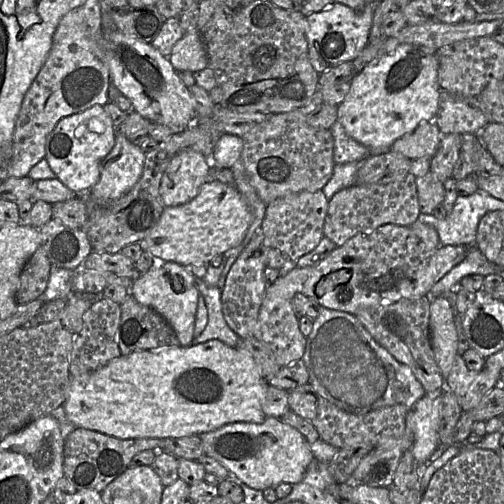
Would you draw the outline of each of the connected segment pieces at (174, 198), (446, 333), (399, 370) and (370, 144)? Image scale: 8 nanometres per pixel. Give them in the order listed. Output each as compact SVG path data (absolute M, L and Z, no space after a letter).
M185 149L176 154L163 172L160 194L166 207L175 207L193 200L201 186L209 181L210 167L206 157Z
M445 296L431 300L429 330L435 361L445 380L451 370L458 346L454 310Z
M324 307L321 309L313 321L311 333L306 337L306 348L302 359L309 373L309 383L321 396L348 413L363 415L396 404L403 404L409 410L426 394L412 370L398 362L371 336L357 317L348 312Z
M401 44L393 53L380 57L356 73L348 95L338 105L337 120L346 133L363 144L371 154L387 152L397 139L413 132L421 123L433 122L438 111L440 92L437 54L425 52L411 44Z

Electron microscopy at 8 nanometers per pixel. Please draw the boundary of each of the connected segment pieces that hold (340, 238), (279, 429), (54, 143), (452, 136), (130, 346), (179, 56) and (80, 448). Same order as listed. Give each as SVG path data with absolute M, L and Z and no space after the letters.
M408 173L400 181L387 184L354 184L338 191L329 199L323 227L324 236L341 246L353 236L370 233L385 224L410 226L418 220L421 213L415 180L416 177Z
M275 417L262 423L234 422L214 431L200 434L204 452L218 460L249 487L263 491L281 483L301 481L308 465L315 458L306 438L295 428Z
M101 105L62 118L47 135L45 159L57 178L69 189L88 194L99 181L100 163L115 145L116 129L109 114Z
M449 133L442 136L439 148L430 160L430 172L441 182L451 178L453 168L460 155L461 146L461 134Z
M127 295L120 304L121 321L116 334L121 355L160 347L183 347L171 325L151 307Z
M195 28L192 31L186 31L173 46L168 59L176 71L196 72L206 68L209 65L209 57L199 30Z
M75 428L64 444L64 476L77 490L94 489L102 492L108 484L130 467L132 458L144 450L159 451L159 438L120 439L98 431Z

